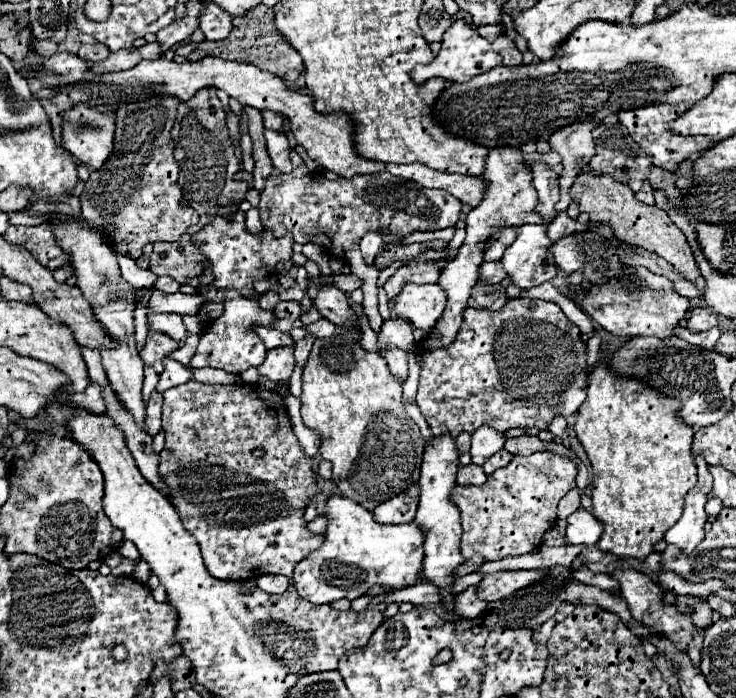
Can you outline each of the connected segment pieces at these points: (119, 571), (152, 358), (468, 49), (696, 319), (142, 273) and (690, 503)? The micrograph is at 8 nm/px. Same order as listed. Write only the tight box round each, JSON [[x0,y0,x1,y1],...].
[[112,557,138,577],[140,333,180,375],[410,21,502,85],[688,307,718,331],[118,255,156,289],[664,455,712,553]]

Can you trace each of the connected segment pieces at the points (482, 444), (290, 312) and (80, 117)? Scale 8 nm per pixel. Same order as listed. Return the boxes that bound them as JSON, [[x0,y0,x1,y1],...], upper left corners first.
[[472,427,506,465],[272,301,300,331],[62,105,114,169]]

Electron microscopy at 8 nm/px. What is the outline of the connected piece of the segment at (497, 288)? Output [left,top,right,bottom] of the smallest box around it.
[468,281,510,311]

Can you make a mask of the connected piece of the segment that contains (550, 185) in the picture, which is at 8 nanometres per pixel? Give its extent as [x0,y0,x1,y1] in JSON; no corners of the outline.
[532,161,560,223]

